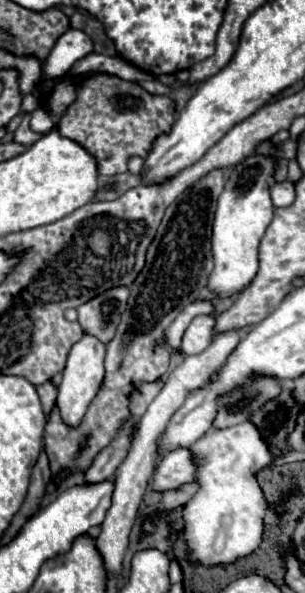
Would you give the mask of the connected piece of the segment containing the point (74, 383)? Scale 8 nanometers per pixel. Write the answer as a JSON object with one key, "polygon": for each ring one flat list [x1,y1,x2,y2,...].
{"polygon":[[83,335,83,339,79,343,73,345,73,349,69,351,69,359,67,359,67,367,63,371,63,381,59,385,59,395,57,395,57,407,59,407,59,415,61,421,75,429,79,427,83,415,87,413,91,401,95,399,103,377,105,377,105,367,103,367,103,359,105,359,105,345,101,341,97,341,91,335]]}

